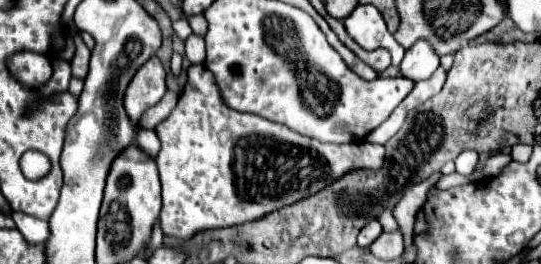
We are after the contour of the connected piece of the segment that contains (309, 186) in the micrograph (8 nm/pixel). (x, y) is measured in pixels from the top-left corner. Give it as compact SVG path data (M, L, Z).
M203 64L189 66L187 74L187 86L175 110L167 120L155 126L155 132L161 140L161 150L155 160L161 174L162 208L159 220L165 234L187 240L199 230L245 224L265 216L275 208L289 206L309 194L319 192L353 168L379 168L383 164L385 148L379 144L323 144L315 138L307 138L295 130L289 130L283 124L275 124L261 116L243 114L225 106L213 74L209 74Z

